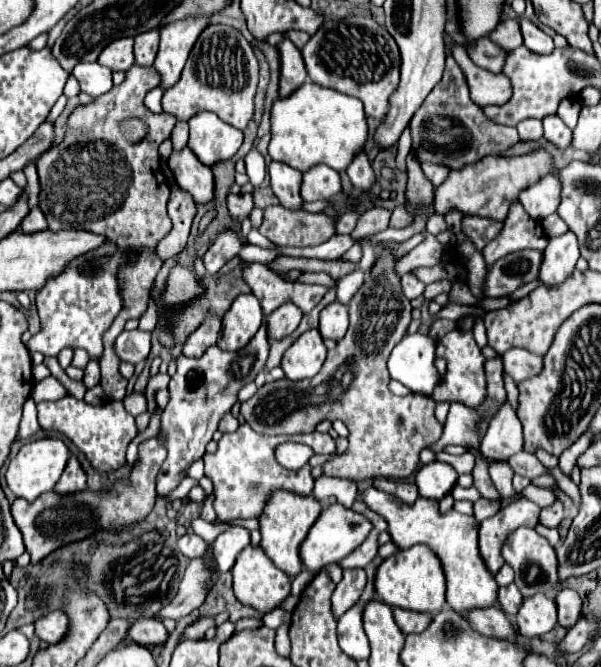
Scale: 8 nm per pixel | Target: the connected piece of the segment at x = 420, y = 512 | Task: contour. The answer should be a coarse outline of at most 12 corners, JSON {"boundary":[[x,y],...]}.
{"boundary":[[376,487],[360,499],[398,549],[422,543],[446,575],[454,611],[490,607],[498,585],[478,523],[438,501],[406,505]]}

